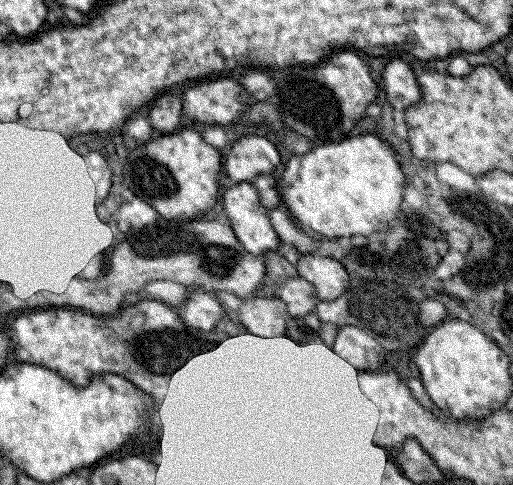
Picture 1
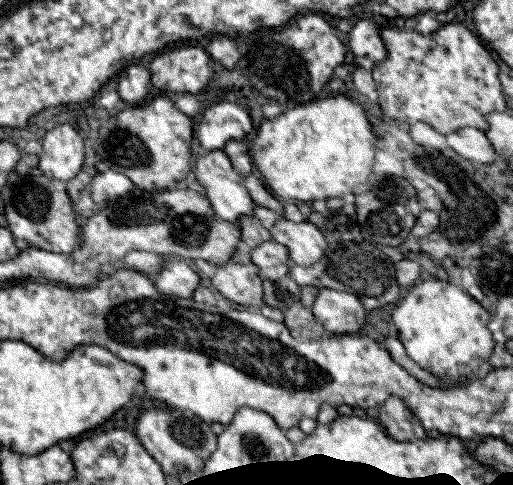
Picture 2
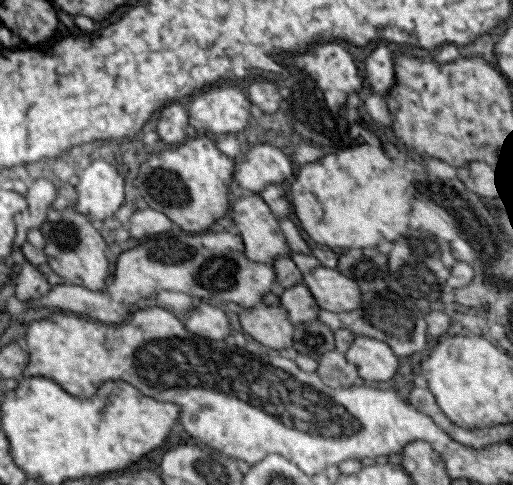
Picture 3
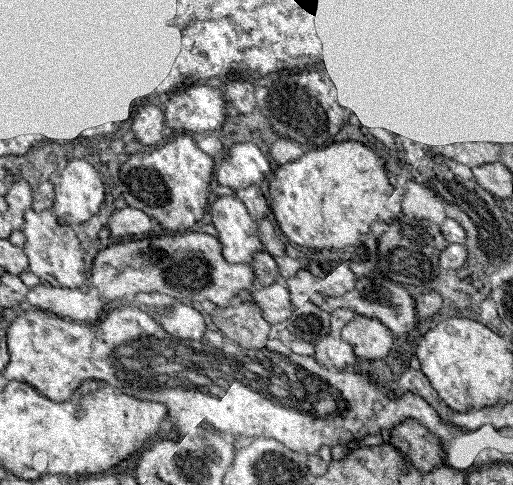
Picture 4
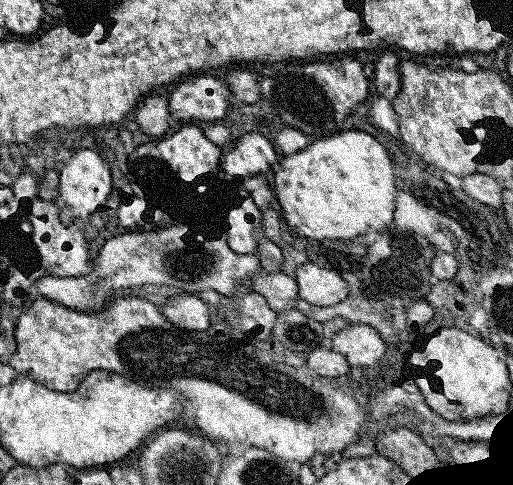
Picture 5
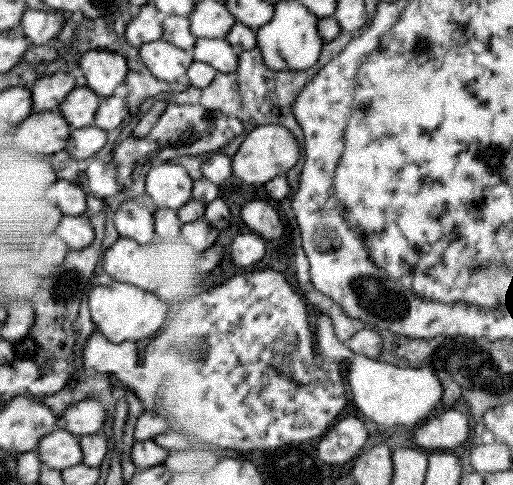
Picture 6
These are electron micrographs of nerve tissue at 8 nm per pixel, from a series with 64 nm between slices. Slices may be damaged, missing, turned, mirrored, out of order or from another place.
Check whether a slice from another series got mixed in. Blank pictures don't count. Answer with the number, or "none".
6

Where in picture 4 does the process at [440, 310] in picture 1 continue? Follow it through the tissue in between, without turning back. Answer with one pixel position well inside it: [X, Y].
[428, 304]

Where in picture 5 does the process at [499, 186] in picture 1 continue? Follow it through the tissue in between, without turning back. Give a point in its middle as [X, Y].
[482, 189]

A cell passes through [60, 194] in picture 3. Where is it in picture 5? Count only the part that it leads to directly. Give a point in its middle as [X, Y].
[48, 191]

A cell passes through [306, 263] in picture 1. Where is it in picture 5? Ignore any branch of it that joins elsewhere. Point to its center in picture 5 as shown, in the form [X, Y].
[322, 288]

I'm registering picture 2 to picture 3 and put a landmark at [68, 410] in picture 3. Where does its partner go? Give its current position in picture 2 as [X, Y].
[38, 374]

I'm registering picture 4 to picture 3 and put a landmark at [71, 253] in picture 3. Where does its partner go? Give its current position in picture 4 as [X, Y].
[51, 253]

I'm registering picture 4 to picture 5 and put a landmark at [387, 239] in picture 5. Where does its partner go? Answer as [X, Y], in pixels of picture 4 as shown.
[395, 229]

